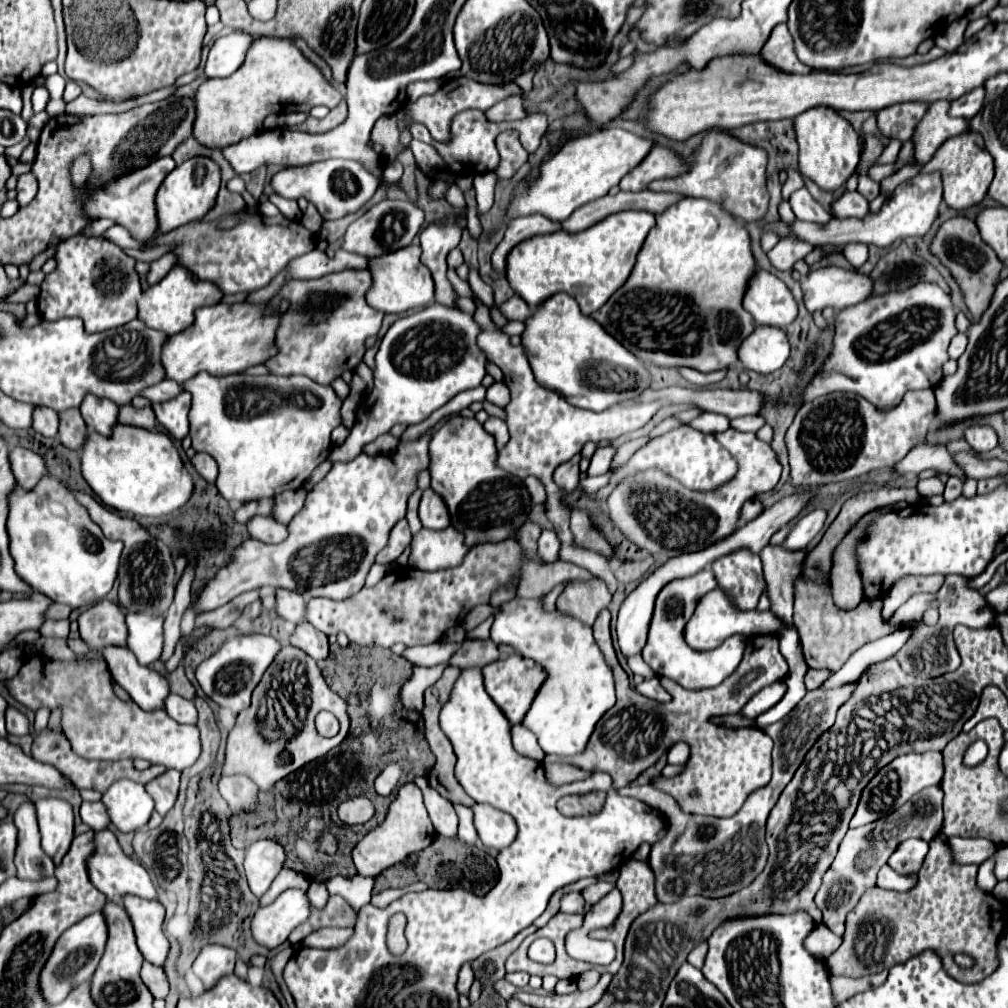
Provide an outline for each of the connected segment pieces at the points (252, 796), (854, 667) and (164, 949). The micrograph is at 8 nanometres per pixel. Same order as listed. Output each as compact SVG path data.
M222 775L218 781L218 791L226 799L226 803L230 805L230 809L234 813L238 813L242 809L254 809L258 787L254 785L254 781L250 777L246 777L246 775L230 775L230 777Z
M902 629L902 631L896 631L892 635L886 635L882 639L876 639L872 643L866 643L864 647L860 647L846 663L844 667L834 673L824 685L822 689L828 689L828 687L840 687L840 685L846 685L846 683L852 683L856 679L860 679L860 675L872 667L874 663L880 663L884 659L888 659L892 653L896 653L908 639L910 639L912 631L910 629Z
M126 895L122 897L122 907L126 909L138 949L142 951L144 959L152 965L162 965L168 955L168 939L162 933L164 921L164 907L158 901Z

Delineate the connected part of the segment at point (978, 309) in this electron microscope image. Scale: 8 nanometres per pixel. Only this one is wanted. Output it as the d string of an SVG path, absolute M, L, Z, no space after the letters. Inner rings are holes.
M956 215L956 217L944 221L942 227L936 231L932 243L930 243L930 251L952 273L954 281L958 283L958 287L962 291L966 307L970 309L972 317L978 319L988 309L990 297L992 297L996 283L998 283L998 273L1004 265L996 257L994 249L982 241L976 223L964 215Z

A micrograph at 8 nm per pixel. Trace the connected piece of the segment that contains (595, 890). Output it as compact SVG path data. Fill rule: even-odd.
M598 881L598 883L592 883L592 885L588 885L584 891L582 891L582 895L584 895L584 899L586 899L586 903L590 903L590 905L594 905L596 901L600 901L610 889L612 889L614 885L612 883L604 883L604 881Z

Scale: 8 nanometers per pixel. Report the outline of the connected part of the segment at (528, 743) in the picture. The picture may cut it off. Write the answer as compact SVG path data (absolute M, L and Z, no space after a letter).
M522 725L512 727L512 743L514 743L514 749L518 753L522 753L524 757L530 757L534 761L542 761L544 751L540 749L536 737L528 729L522 729Z

